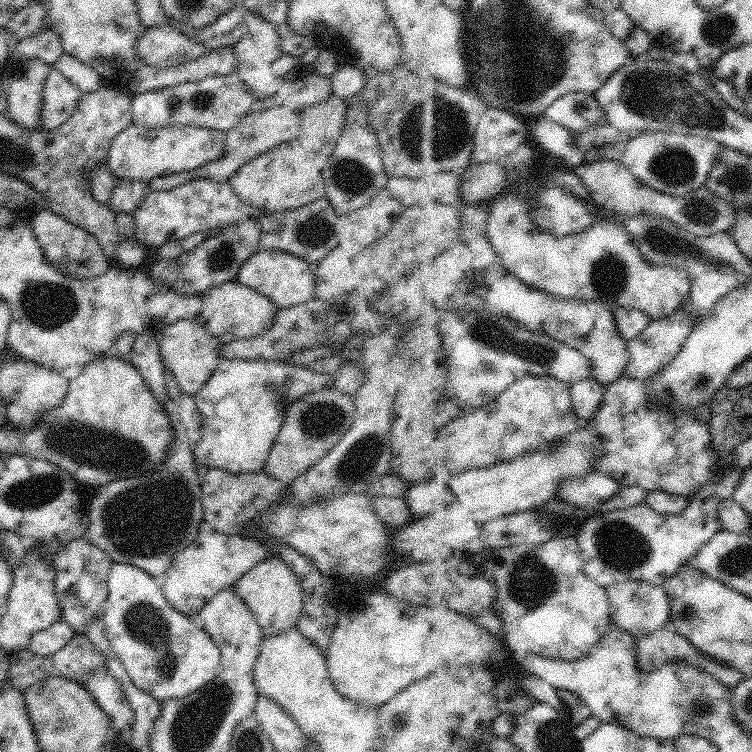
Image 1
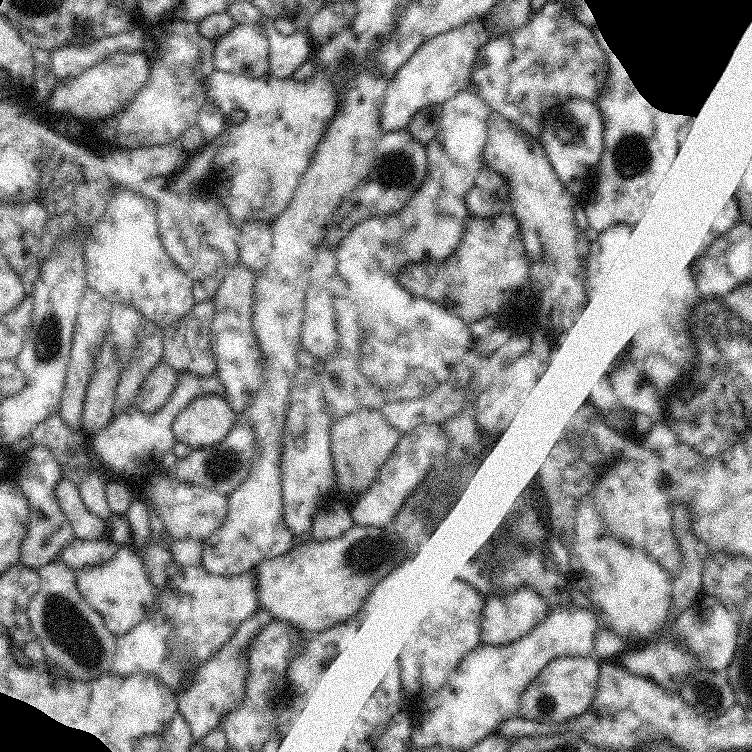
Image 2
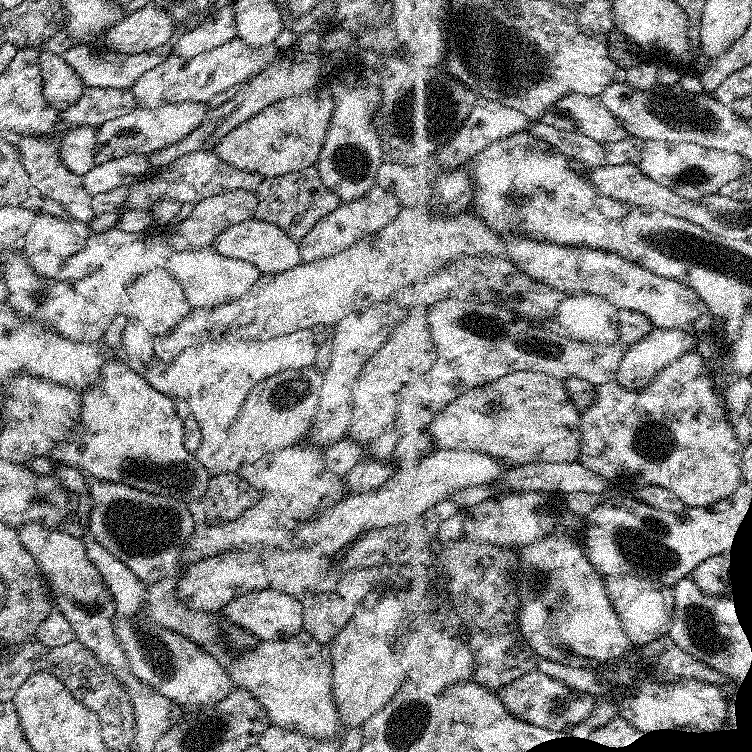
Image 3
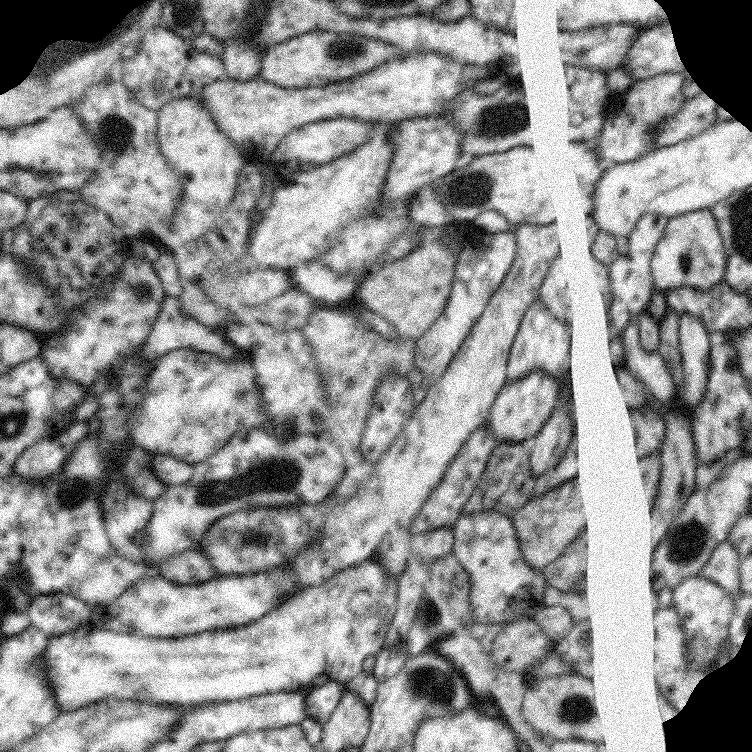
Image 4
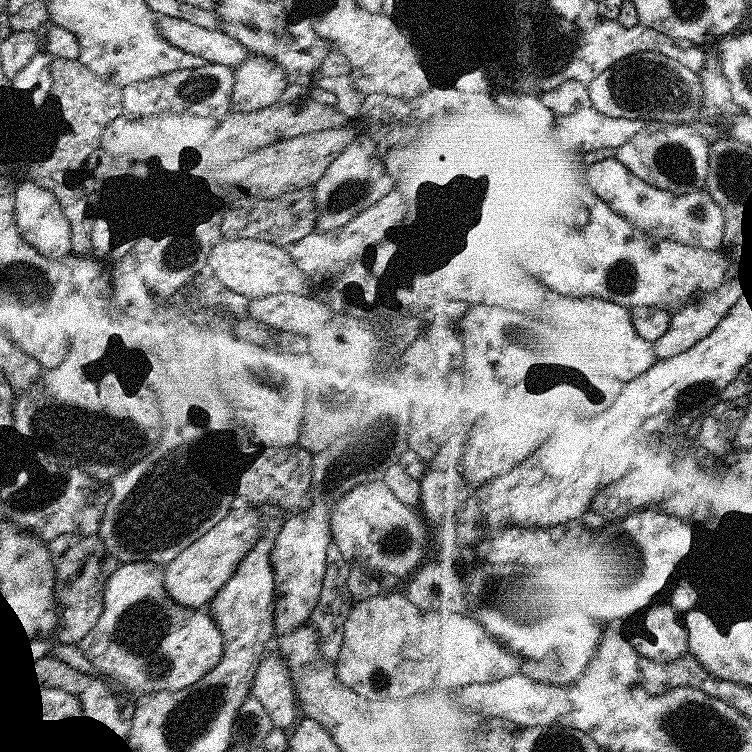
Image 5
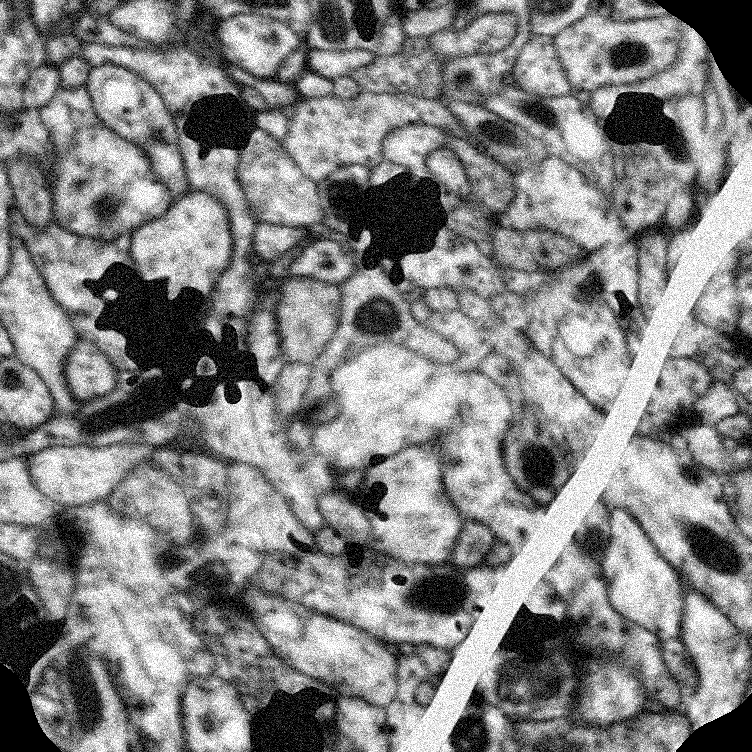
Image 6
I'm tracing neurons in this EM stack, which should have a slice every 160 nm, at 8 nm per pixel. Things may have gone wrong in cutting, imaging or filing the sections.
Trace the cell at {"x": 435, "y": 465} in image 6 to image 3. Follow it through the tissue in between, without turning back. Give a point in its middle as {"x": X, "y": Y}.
{"x": 526, "y": 417}

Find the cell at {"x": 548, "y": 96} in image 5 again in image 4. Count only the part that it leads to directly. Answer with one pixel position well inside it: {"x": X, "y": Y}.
{"x": 348, "y": 722}

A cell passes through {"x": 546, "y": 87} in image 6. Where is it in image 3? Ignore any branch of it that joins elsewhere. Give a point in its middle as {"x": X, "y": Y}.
{"x": 217, "y": 28}

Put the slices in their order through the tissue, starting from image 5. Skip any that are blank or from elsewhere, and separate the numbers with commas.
5, 1, 3, 4, 2, 6

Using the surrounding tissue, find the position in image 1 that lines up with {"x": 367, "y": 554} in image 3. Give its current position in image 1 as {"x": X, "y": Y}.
{"x": 392, "y": 583}

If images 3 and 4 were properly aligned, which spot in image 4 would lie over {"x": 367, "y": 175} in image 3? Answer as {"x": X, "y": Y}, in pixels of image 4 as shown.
{"x": 456, "y": 536}

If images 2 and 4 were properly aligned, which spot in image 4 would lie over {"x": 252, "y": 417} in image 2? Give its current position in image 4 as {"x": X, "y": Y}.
{"x": 491, "y": 377}

